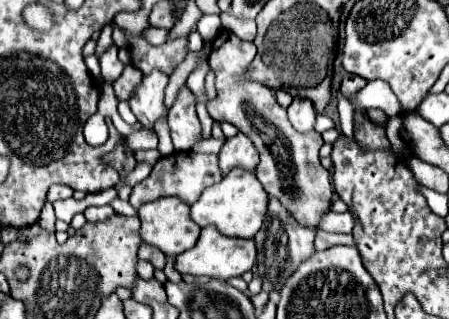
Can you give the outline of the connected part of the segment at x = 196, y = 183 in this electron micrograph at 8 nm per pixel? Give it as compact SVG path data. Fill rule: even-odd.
M176 151L168 157L162 157L148 179L144 179L142 183L138 183L134 189L132 189L132 195L130 195L130 203L138 209L142 203L148 203L148 201L156 201L158 197L166 197L166 195L178 195L182 197L182 201L186 203L194 203L202 191L214 183L222 181L222 173L220 173L220 167L218 167L218 155L208 155L208 153L194 153L194 151Z

